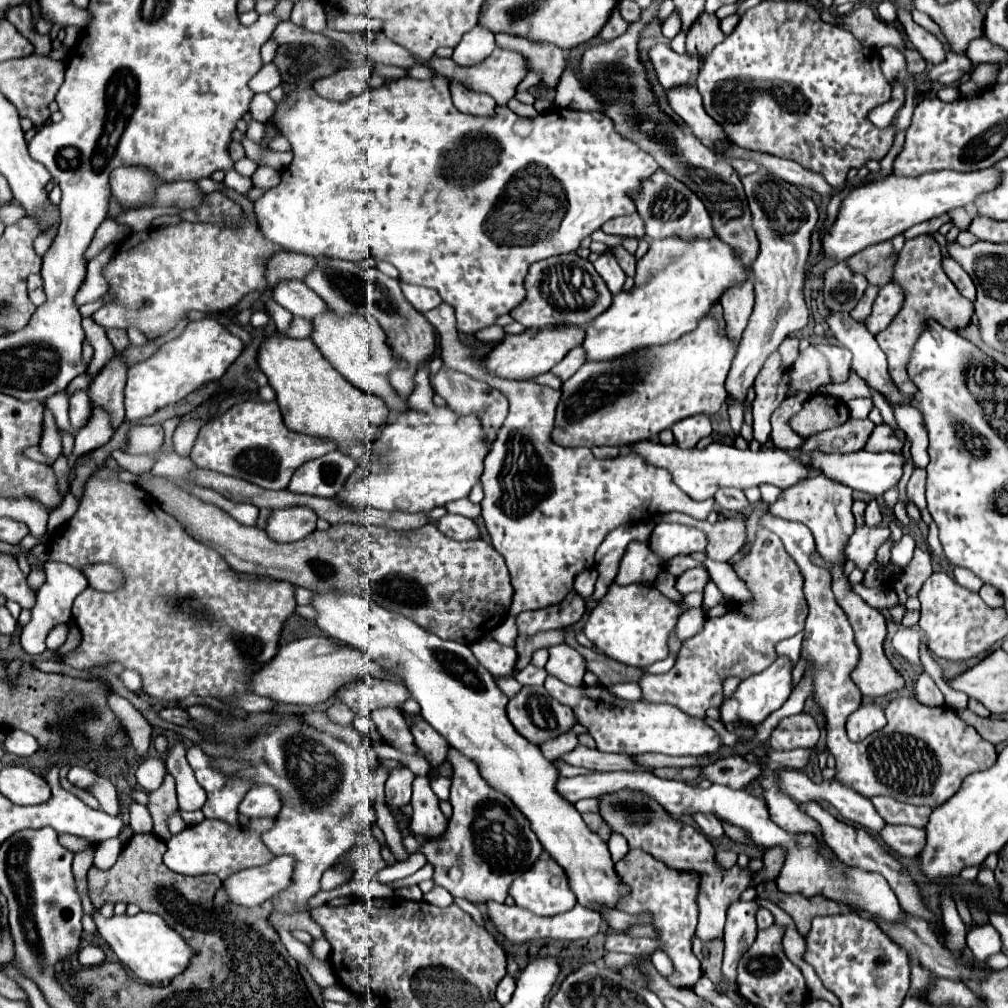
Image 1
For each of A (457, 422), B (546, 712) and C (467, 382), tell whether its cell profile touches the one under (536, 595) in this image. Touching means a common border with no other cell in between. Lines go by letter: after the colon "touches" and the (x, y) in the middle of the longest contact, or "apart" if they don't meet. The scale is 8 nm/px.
A: touches (483, 464)
B: apart
C: touches (491, 386)

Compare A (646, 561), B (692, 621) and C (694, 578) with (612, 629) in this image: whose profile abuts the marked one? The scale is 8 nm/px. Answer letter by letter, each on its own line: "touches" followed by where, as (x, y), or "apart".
A: touches (626, 584)
B: touches (681, 613)
C: touches (692, 592)

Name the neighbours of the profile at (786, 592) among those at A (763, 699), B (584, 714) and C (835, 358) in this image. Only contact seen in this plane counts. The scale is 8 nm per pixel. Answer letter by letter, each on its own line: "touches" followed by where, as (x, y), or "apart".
A: touches (762, 670)
B: touches (674, 705)
C: apart

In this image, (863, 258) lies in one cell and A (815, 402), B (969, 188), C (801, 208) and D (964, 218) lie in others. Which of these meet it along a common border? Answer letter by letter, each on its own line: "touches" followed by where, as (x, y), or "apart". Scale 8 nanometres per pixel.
A: apart
B: touches (867, 246)
C: apart
D: apart

